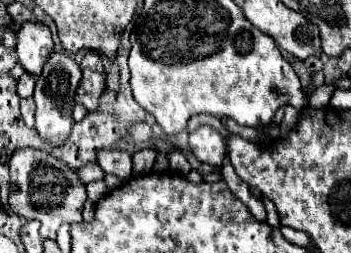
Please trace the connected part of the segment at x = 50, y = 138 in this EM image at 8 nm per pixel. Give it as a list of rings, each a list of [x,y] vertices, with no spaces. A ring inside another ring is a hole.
[[[52,53],[48,63],[44,65],[44,71],[40,79],[36,81],[34,101],[36,101],[36,129],[42,139],[46,139],[50,145],[64,145],[64,141],[70,137],[72,129],[72,109],[76,105],[74,95],[76,87],[80,83],[80,67],[68,53]]]

